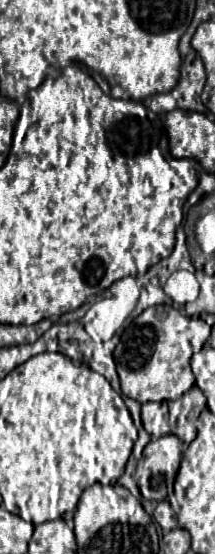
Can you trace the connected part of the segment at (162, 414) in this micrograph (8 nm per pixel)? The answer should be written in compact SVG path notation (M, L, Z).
M147 402L141 406L141 420L144 429L152 439L169 434L168 402Z

